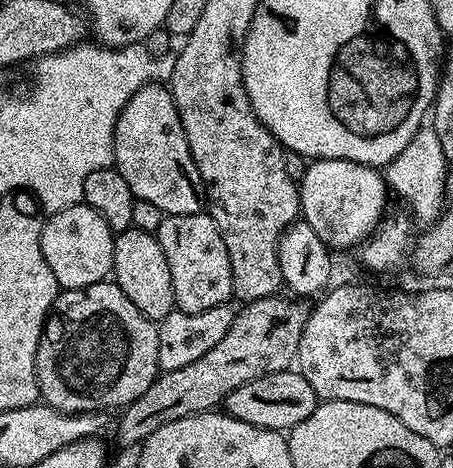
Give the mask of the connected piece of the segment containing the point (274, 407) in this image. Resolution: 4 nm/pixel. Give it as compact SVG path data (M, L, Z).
M288 369L269 373L265 377L257 377L257 381L249 381L224 399L221 407L226 414L237 417L237 421L245 421L249 425L257 425L270 431L290 432L292 427L301 425L309 413L320 403L319 394L305 381L298 369Z

